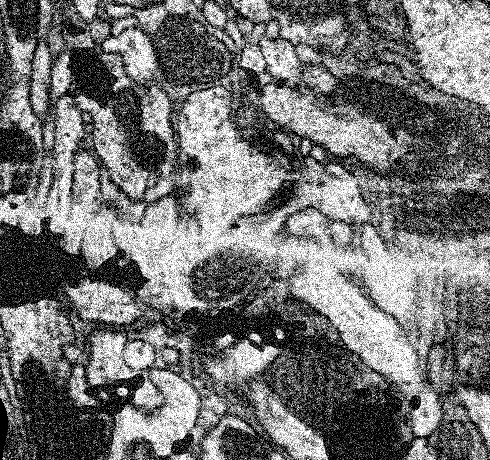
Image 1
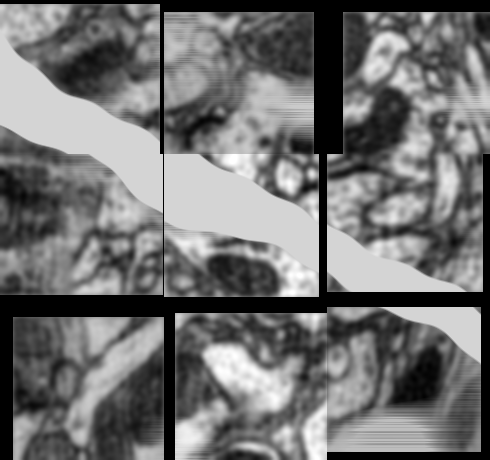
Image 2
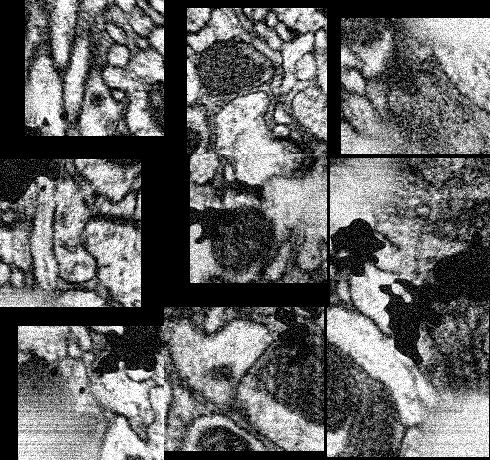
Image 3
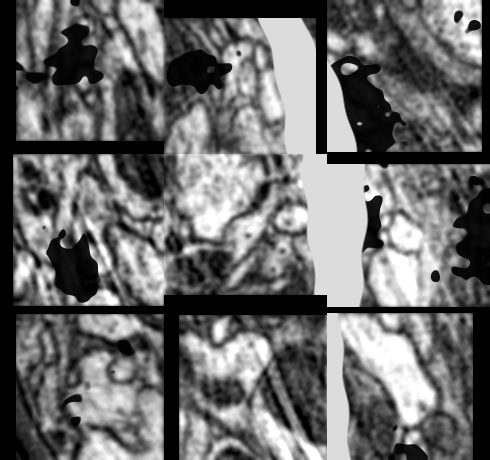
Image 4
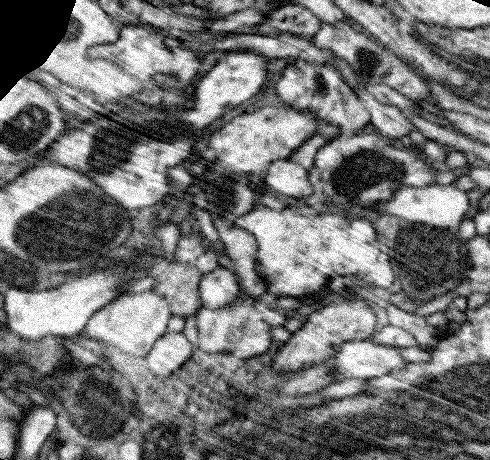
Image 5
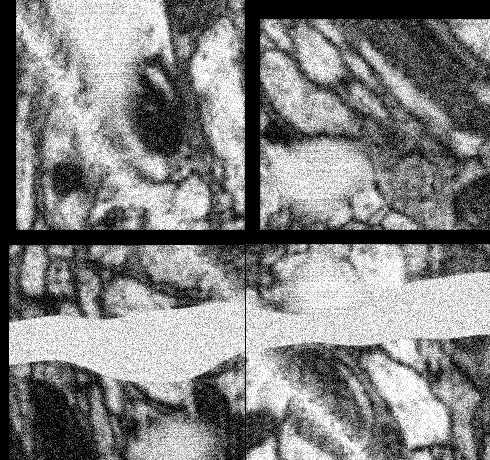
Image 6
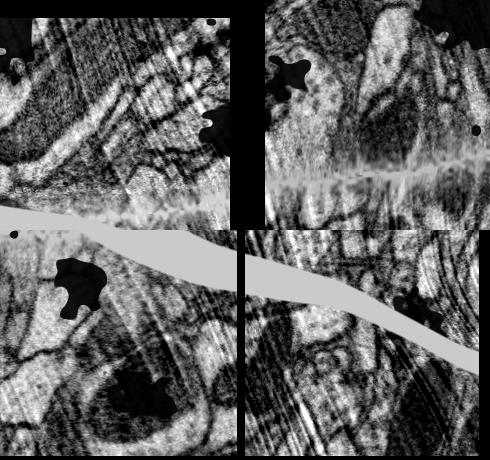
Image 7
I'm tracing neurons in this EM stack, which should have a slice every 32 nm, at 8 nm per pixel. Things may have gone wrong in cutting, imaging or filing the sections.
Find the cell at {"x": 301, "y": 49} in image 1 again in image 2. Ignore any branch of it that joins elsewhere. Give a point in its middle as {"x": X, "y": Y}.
{"x": 151, "y": 28}

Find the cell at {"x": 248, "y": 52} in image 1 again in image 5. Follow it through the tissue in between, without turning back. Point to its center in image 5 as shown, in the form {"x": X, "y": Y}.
{"x": 391, "y": 335}

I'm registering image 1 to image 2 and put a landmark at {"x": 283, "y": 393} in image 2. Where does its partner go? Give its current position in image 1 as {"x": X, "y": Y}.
{"x": 213, "y": 368}

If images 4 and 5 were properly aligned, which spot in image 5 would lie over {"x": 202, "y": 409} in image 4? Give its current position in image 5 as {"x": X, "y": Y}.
{"x": 102, "y": 120}

